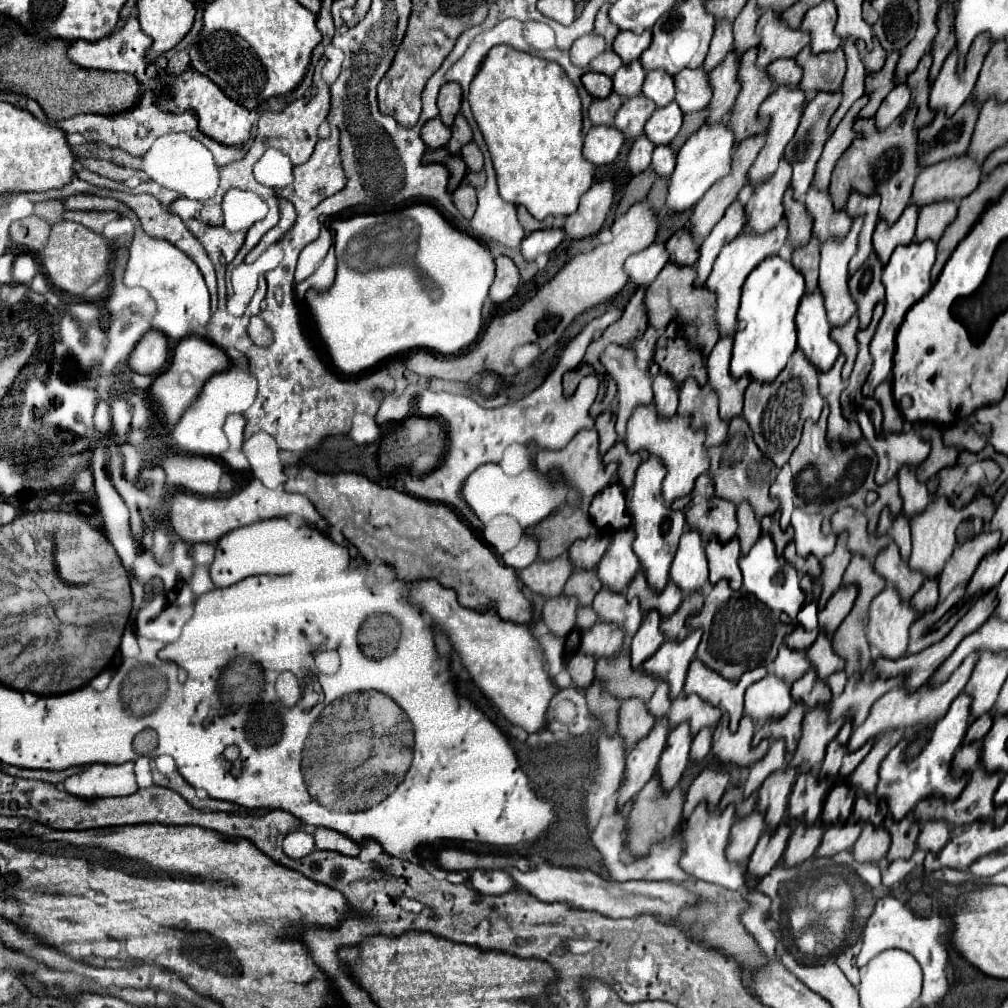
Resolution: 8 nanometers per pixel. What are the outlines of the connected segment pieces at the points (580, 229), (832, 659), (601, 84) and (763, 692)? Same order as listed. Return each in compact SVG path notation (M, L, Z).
M610 181L594 183L588 193L580 197L580 205L576 213L564 219L564 233L572 239L582 239L592 231L598 231L604 225L604 219L612 207L614 187Z
M820 633L816 643L812 643L812 647L806 651L806 657L812 661L812 669L816 669L820 681L844 669L844 661L832 651L830 637L826 637L824 633Z
M592 71L584 73L582 85L584 85L584 89L588 89L588 93L594 99L604 99L606 95L612 93L612 79L604 77L604 75L598 75L598 73L592 73Z
M766 675L764 679L752 683L744 697L744 715L752 717L756 725L768 721L778 721L792 707L790 687L776 675Z

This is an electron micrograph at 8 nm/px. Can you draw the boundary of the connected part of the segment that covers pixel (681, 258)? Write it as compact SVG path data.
M680 229L678 233L674 233L668 243L666 249L670 253L670 261L678 263L680 267L684 265L694 265L696 257L698 257L698 245L694 241L690 241L686 229Z

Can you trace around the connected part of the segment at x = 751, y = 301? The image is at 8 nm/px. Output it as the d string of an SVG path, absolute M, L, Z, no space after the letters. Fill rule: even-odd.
M774 255L760 263L750 275L748 281L744 283L742 295L740 295L740 307L736 319L744 323L744 329L738 329L734 333L734 347L732 347L732 361L730 361L730 373L734 379L748 377L750 381L774 381L778 373L784 369L788 363L788 357L796 351L796 325L794 325L794 315L798 309L798 303L804 295L804 277L792 267L790 261Z

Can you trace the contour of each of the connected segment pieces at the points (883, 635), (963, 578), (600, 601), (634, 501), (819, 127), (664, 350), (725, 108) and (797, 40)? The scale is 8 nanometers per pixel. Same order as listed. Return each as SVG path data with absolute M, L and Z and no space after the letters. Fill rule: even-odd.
M888 585L874 597L866 617L866 639L870 647L876 647L886 659L900 659L906 655L910 625L916 619L916 611L898 599L896 589Z
M978 533L974 539L964 545L956 545L950 561L946 563L938 585L940 585L940 601L944 601L958 585L966 585L972 579L972 573L978 569L980 561L996 551L1000 543L1000 533Z
M602 589L600 593L596 593L592 609L596 611L600 621L620 625L620 629L628 637L632 637L638 631L644 617L644 613L640 611L638 599L626 601L624 593L614 593L610 589Z
M650 457L648 461L644 461L634 477L634 485L628 493L628 515L632 517L632 531L634 531L634 553L642 565L642 571L646 575L648 585L652 585L652 589L656 589L656 593L660 593L660 589L664 589L664 585L668 585L668 569L670 563L674 559L674 553L678 549L678 541L684 533L684 513L682 511L672 511L664 499L662 499L662 479L664 479L666 469L662 467L662 463L654 457Z
M840 91L836 93L816 93L816 97L804 107L804 113L802 113L802 119L800 119L800 125L792 137L792 141L788 143L786 151L784 151L784 159L792 165L792 181L790 181L790 187L792 191L796 193L796 199L804 199L806 197L806 191L810 187L810 181L812 181L812 175L814 175L814 165L822 153L822 147L828 139L826 135L826 125L832 117L832 113L836 111L838 103L840 103Z
M670 323L662 337L658 337L652 363L660 367L660 373L670 375L676 385L682 385L688 377L694 377L700 387L704 387L708 381L700 353L690 349L686 341L678 335L676 323Z
M730 51L726 55L726 59L710 73L710 81L712 81L712 101L708 103L708 117L706 117L706 125L722 121L724 115L732 109L736 93L740 89L738 79L736 79L736 71L738 71L738 59L734 55L734 51Z
M770 9L762 13L756 25L756 35L760 37L756 65L762 69L776 61L776 57L796 57L810 41L806 33L788 29L784 23L780 23L780 17Z

